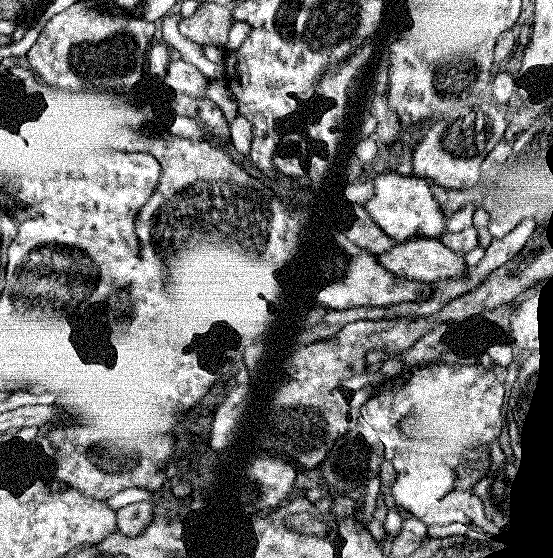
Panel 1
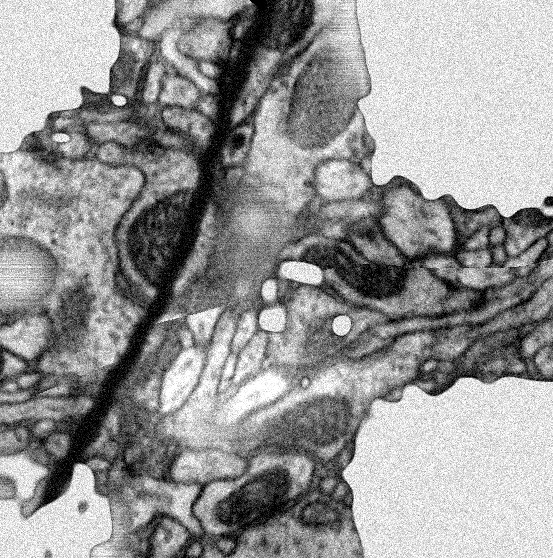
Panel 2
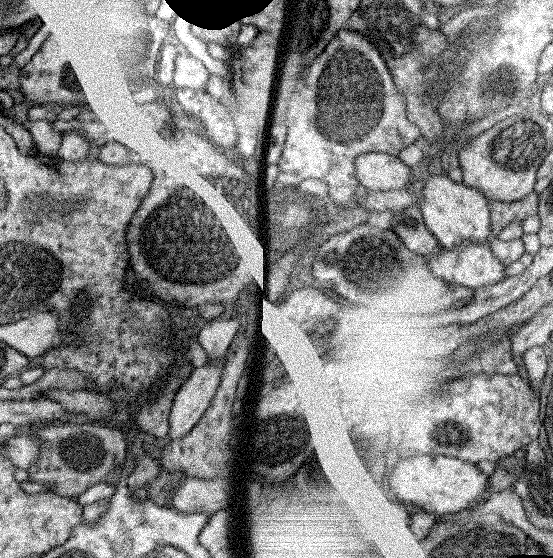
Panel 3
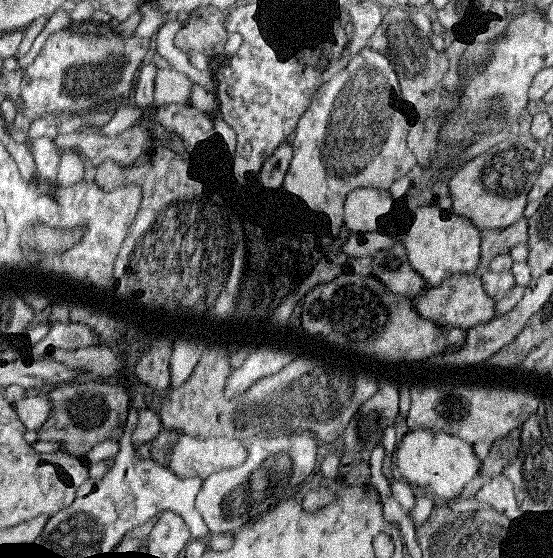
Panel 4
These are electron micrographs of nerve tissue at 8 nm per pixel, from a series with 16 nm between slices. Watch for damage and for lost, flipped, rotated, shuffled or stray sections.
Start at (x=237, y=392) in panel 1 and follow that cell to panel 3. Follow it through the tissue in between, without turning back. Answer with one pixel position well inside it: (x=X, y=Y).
(x=191, y=403)

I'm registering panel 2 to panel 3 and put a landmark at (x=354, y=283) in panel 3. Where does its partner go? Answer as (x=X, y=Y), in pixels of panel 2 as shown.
(x=352, y=285)

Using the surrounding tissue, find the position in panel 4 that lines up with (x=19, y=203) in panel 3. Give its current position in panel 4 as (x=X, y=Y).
(x=19, y=238)

